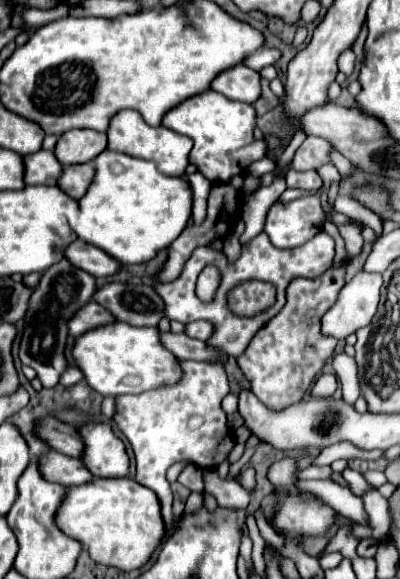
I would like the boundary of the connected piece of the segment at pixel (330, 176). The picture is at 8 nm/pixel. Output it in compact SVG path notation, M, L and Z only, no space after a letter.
M323 164L323 166L319 166L317 172L319 172L319 176L323 176L323 182L325 182L323 188L329 188L331 182L339 182L339 172L333 164Z

